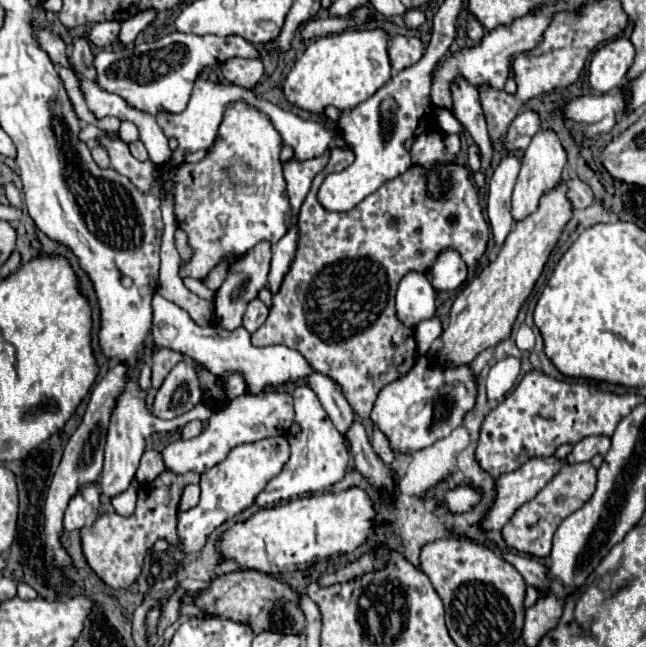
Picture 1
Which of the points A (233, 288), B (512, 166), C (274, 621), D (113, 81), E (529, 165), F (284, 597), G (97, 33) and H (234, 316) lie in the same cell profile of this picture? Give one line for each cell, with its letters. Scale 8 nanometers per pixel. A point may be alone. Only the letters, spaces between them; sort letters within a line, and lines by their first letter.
A H
B
C F
D
E
G

